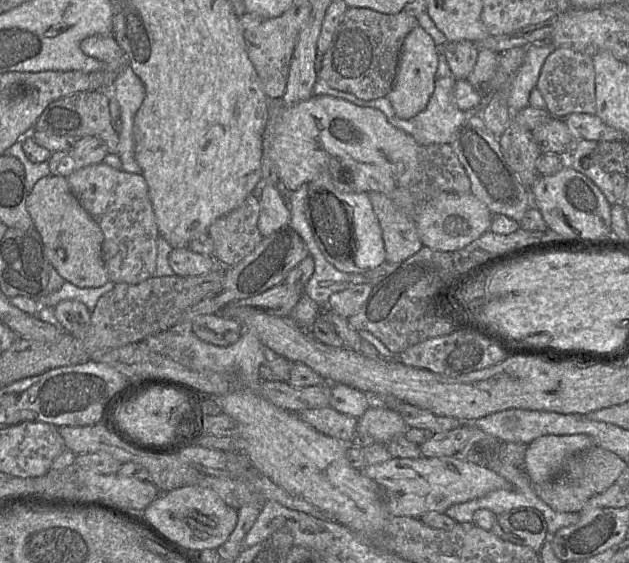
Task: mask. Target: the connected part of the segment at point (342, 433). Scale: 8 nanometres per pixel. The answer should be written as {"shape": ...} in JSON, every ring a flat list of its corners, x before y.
{"shape":[[331,407,302,410,297,415,316,431,344,442,352,443,358,425,358,418]]}

